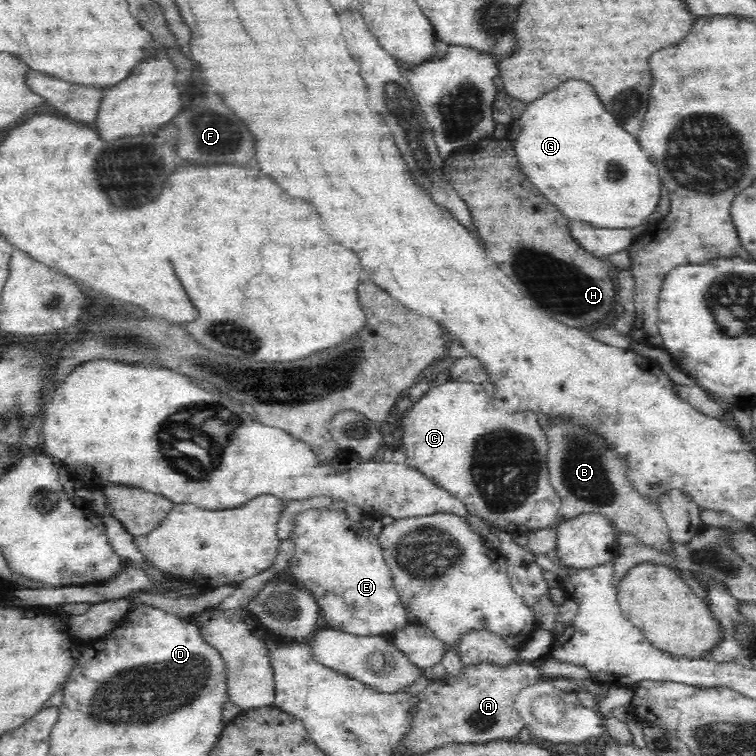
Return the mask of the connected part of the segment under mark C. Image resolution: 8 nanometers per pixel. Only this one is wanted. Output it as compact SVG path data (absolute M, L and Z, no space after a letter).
M486 380L480 384L472 382L445 382L444 384L435 386L426 392L426 396L422 400L418 400L405 412L403 417L403 438L402 446L406 453L405 463L414 470L418 471L428 478L434 485L446 490L454 499L462 502L466 507L469 515L482 518L489 526L498 526L504 532L514 535L528 534L542 528L555 528L561 521L559 511L561 508L561 498L554 489L550 488L550 474L548 474L548 440L546 434L542 430L542 426L538 424L534 414L504 414L500 410L496 410L497 405L493 402L494 385Z

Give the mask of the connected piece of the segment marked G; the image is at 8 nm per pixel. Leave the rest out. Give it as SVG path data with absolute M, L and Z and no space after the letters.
M568 80L562 82L560 86L556 86L554 90L550 90L548 94L544 94L542 98L534 100L532 104L526 106L523 110L522 116L513 119L507 131L507 138L513 144L515 155L517 156L521 171L527 176L527 179L532 185L536 186L538 190L546 196L547 200L556 206L556 210L562 213L569 221L582 221L588 225L594 225L599 229L629 229L635 226L640 226L643 220L648 219L652 214L660 200L660 178L658 178L658 170L652 166L652 162L648 160L648 156L642 152L640 143L637 138L630 136L622 124L604 110L602 102L598 100L598 96L594 94L594 90L582 82L582 80Z

